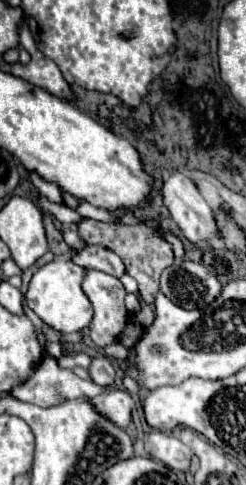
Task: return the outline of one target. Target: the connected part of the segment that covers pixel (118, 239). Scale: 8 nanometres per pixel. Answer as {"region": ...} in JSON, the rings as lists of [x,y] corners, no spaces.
{"region":[[[82,218],[78,224],[78,232],[80,236],[86,240],[86,244],[98,244],[104,246],[112,252],[116,252],[124,266],[126,272],[138,282],[138,294],[146,304],[152,304],[156,294],[160,292],[160,274],[164,268],[168,268],[172,264],[172,244],[168,244],[160,232],[158,220],[140,220],[138,224],[122,224],[122,222],[98,222],[98,220],[90,220],[90,218]]]}

